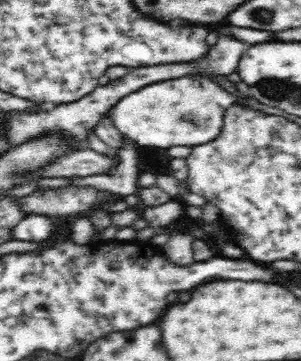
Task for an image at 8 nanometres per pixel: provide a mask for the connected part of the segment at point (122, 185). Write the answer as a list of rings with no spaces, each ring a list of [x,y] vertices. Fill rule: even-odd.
[[[122,137],[122,145],[116,150],[121,162],[108,177],[90,175],[74,179],[73,186],[92,187],[96,190],[113,191],[121,197],[135,195],[140,189],[138,177],[141,175],[137,166],[137,144]]]

